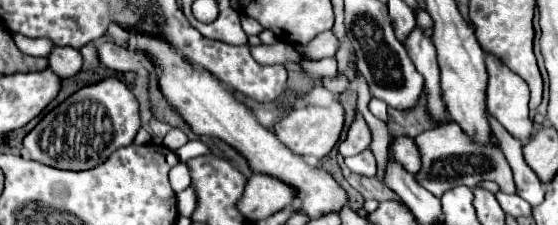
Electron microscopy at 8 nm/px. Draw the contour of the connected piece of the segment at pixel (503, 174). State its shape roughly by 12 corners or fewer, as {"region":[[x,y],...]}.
{"region":[[456,123],[414,137],[414,179],[434,197],[496,181],[516,193],[496,137],[480,145]]}

